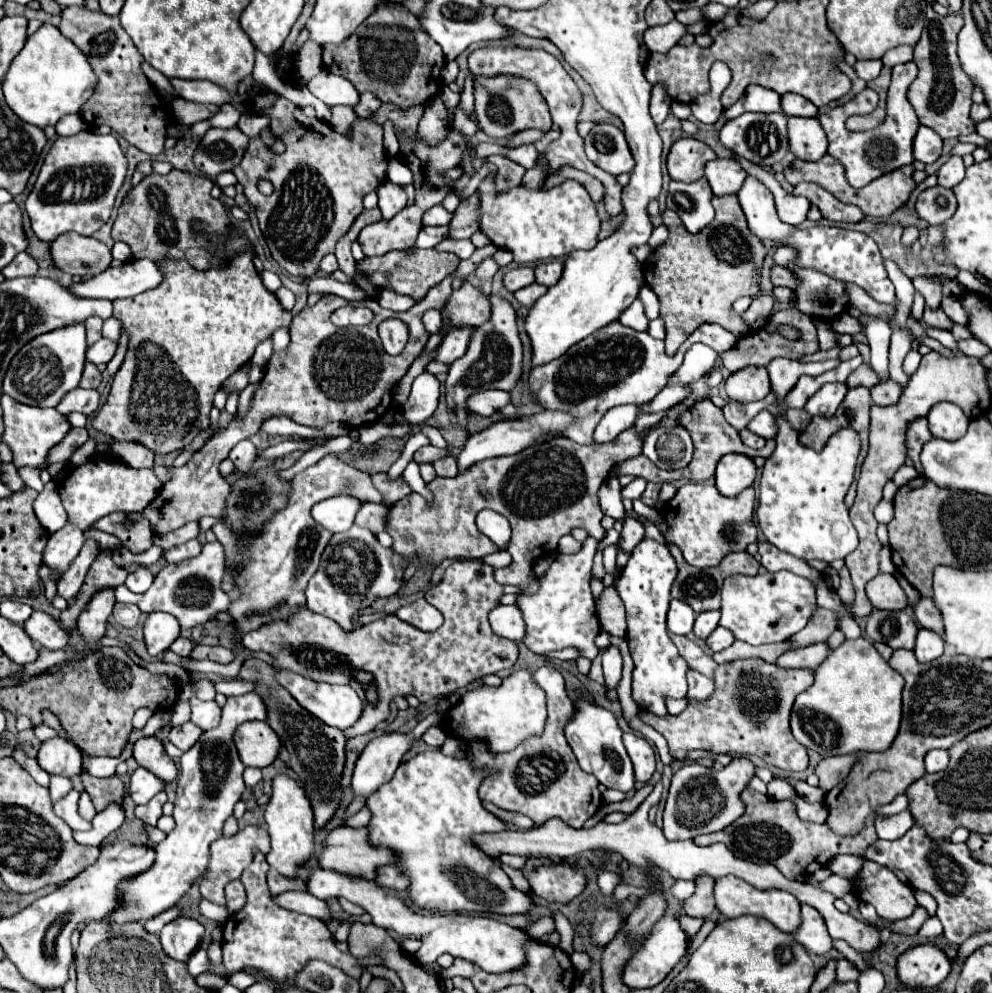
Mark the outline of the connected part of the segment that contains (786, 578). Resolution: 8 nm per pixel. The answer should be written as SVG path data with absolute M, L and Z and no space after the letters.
M791 571L757 573L755 577L731 575L723 583L719 625L727 627L735 635L735 639L741 639L751 645L777 643L787 641L791 635L801 631L815 609L817 603L813 583Z

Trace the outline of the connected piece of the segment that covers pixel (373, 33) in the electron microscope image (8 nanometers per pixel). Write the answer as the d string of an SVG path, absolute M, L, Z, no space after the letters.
M381 3L351 35L351 39L343 41L341 45L323 47L323 63L325 55L333 57L333 61L341 69L337 71L337 75L349 79L359 93L371 91L383 103L391 101L397 107L425 103L427 99L437 95L441 87L441 69L445 65L441 45L433 43L433 39L429 39L425 31L421 31L421 25L417 23L417 17L413 13L395 3Z

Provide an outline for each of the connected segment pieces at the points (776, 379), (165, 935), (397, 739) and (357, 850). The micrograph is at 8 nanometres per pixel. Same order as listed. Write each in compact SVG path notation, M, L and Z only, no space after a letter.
M771 359L767 363L767 371L771 377L771 389L783 399L783 395L797 383L801 375L817 375L825 373L833 367L837 367L841 361L839 359L827 359L819 363L801 363L801 361L791 361L791 359Z
M177 917L161 929L159 941L169 957L173 957L175 961L185 961L199 947L201 935L203 935L201 923L197 923L191 917Z
M431 713L431 715L427 715L423 721L419 721L417 727L415 727L411 733L407 733L407 735L395 735L395 733L389 733L389 735L381 735L381 737L371 739L371 741L367 743L367 747L363 749L363 753L359 755L359 759L357 759L357 763L355 763L355 769L353 769L353 777L351 777L353 799L355 799L355 797L363 797L363 799L367 799L367 797L373 795L383 783L391 781L395 769L399 767L403 755L409 751L411 743L413 743L417 737L421 737L431 725L437 725L437 723L439 723L439 715L437 715L437 713Z
M337 827L327 833L323 851L319 853L319 865L335 869L347 875L361 875L367 879L375 877L379 865L391 865L393 855L381 847L373 849L367 843L365 829Z

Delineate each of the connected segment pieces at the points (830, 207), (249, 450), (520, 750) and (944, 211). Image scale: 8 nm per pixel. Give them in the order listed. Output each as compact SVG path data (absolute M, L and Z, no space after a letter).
M799 183L793 189L793 195L803 195L807 197L813 205L817 205L823 213L825 219L829 221L847 221L847 223L857 223L861 221L865 215L853 207L853 205L845 205L841 201L837 201L837 197L833 197L829 191L825 191L823 187L817 187L815 183Z
M241 441L231 453L229 453L229 459L235 463L235 469L239 473L247 473L251 471L251 463L255 459L255 447L251 441Z
M545 665L535 671L535 679L547 695L549 717L547 717L545 733L541 737L527 739L515 751L501 753L495 757L489 753L489 749L483 743L473 743L469 747L469 759L473 767L501 765L501 775L497 779L487 777L483 781L483 787L479 789L479 797L483 801L497 805L499 809L517 811L531 817L535 825L541 825L551 817L561 817L567 825L571 825L573 829L579 829L603 805L603 797L597 789L599 781L595 781L591 773L585 773L579 767L565 739L563 729L569 723L569 719L575 715L575 707L565 691L563 675L553 665Z
M939 185L925 189L915 203L917 215L925 219L929 225L943 225L949 217L953 217L955 207L957 207L957 201L953 191L943 189Z

